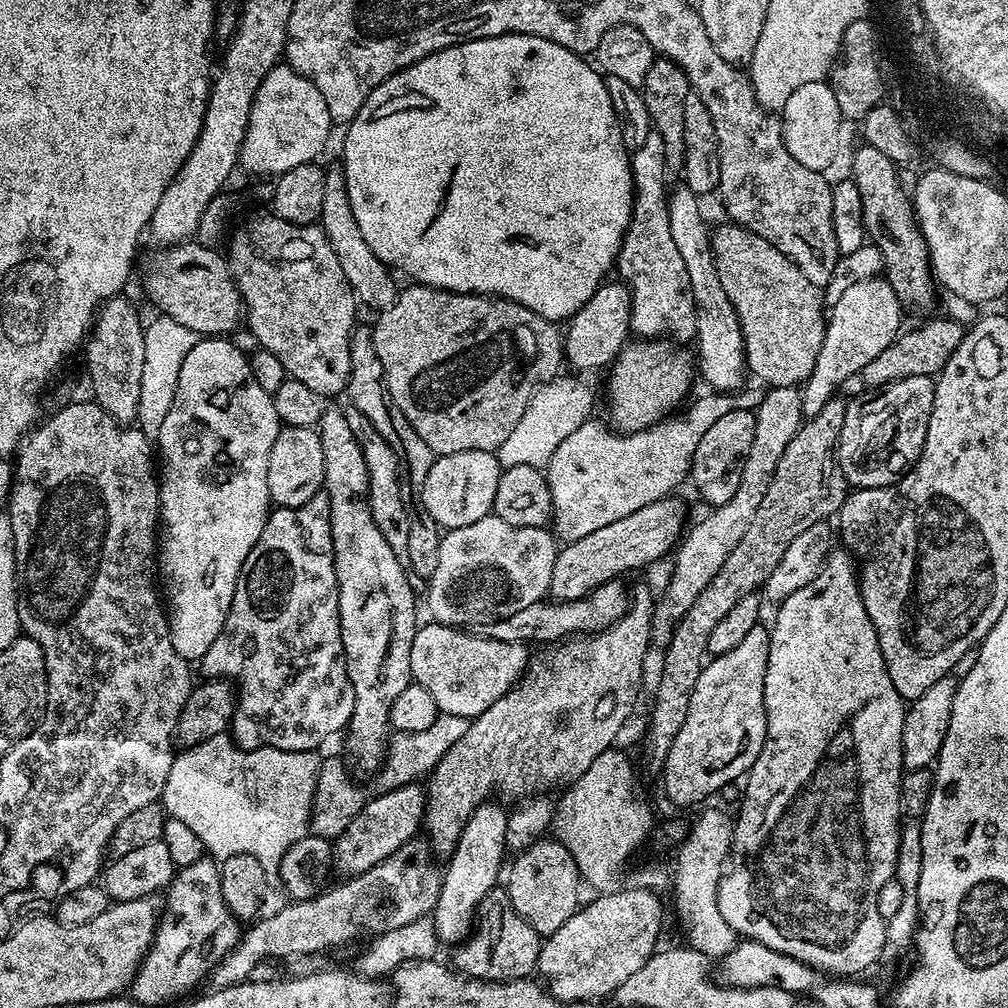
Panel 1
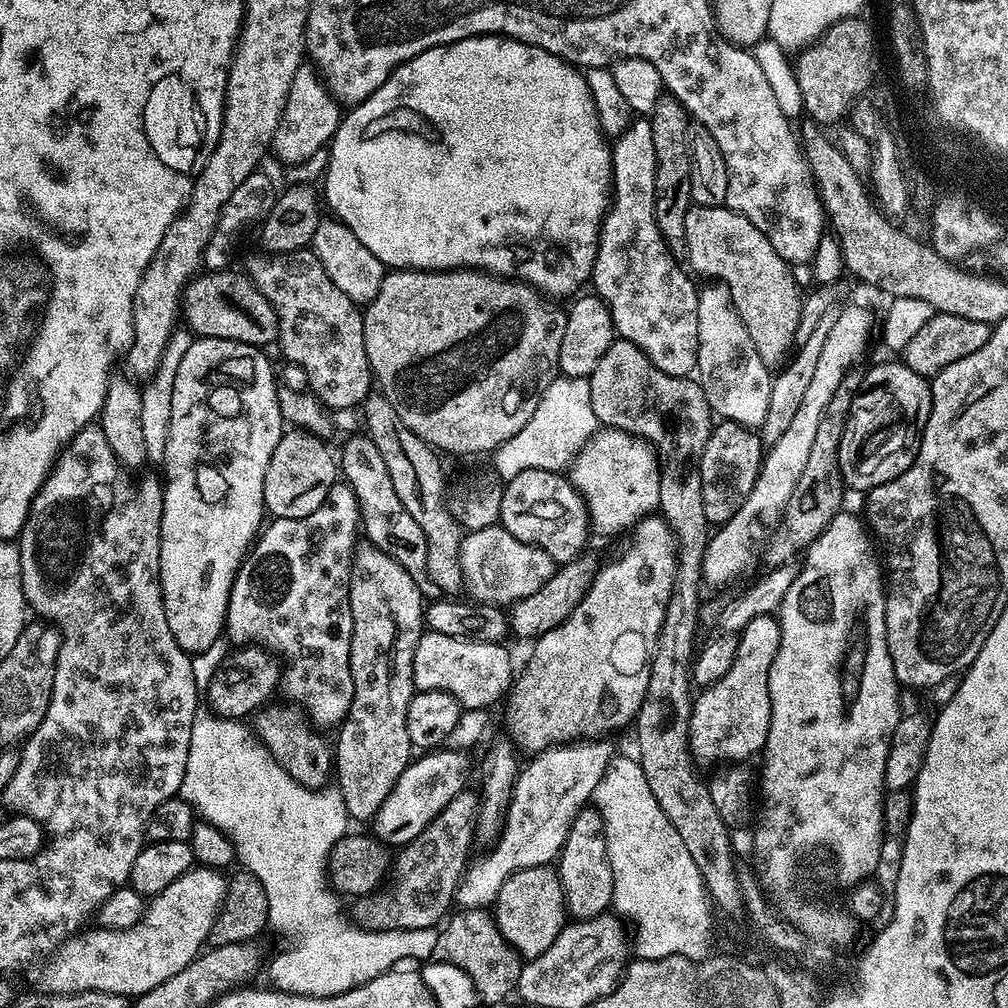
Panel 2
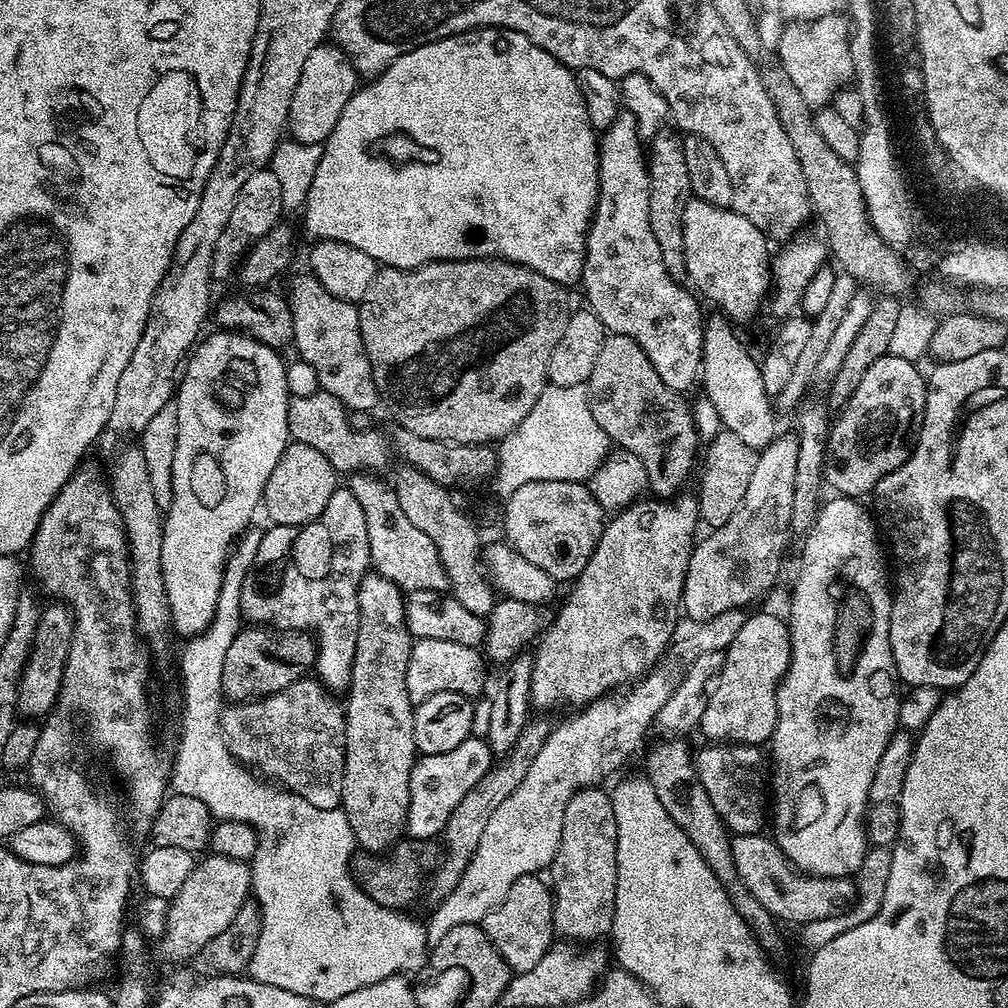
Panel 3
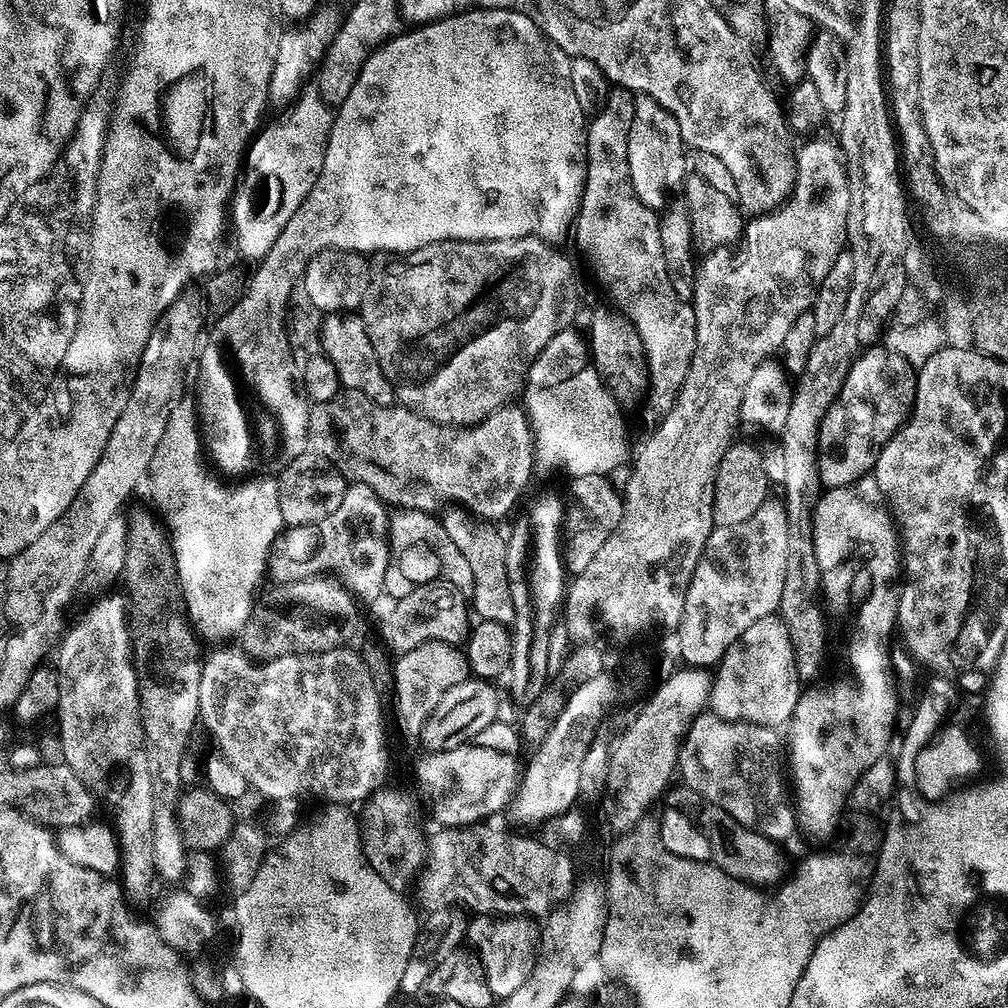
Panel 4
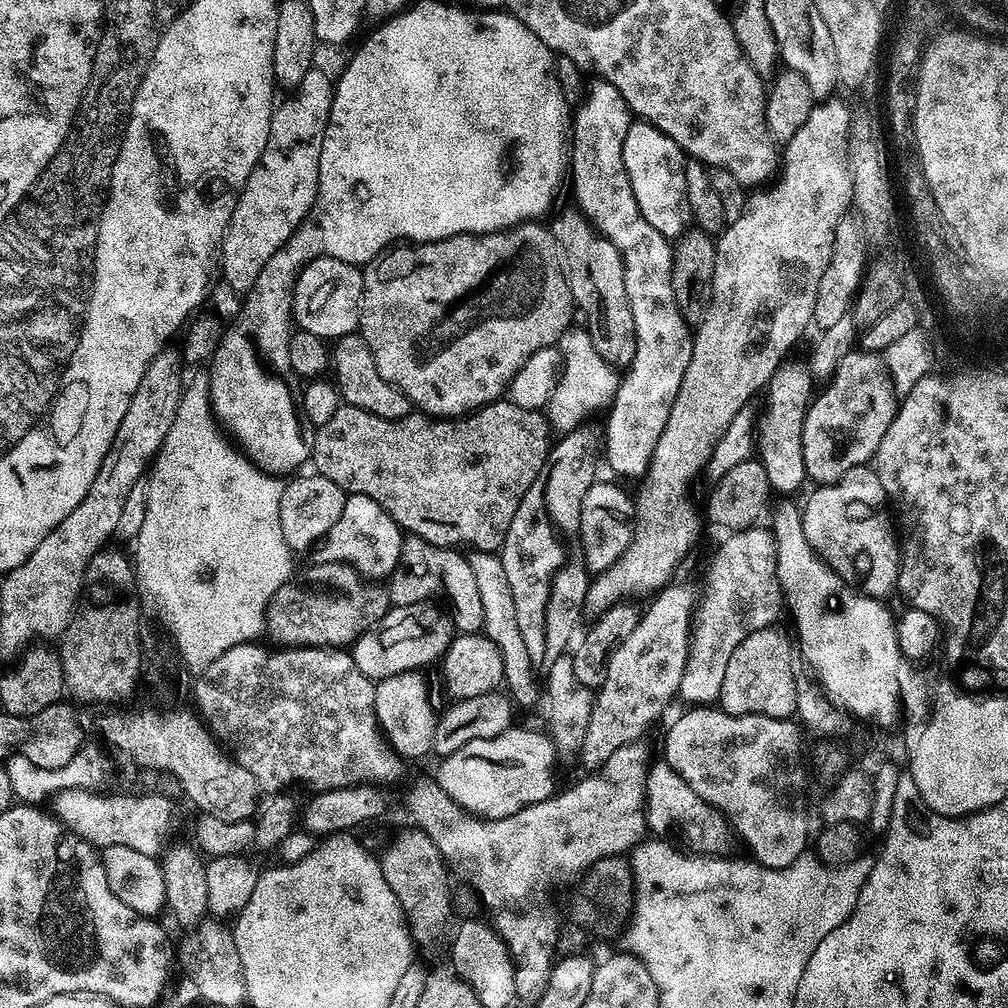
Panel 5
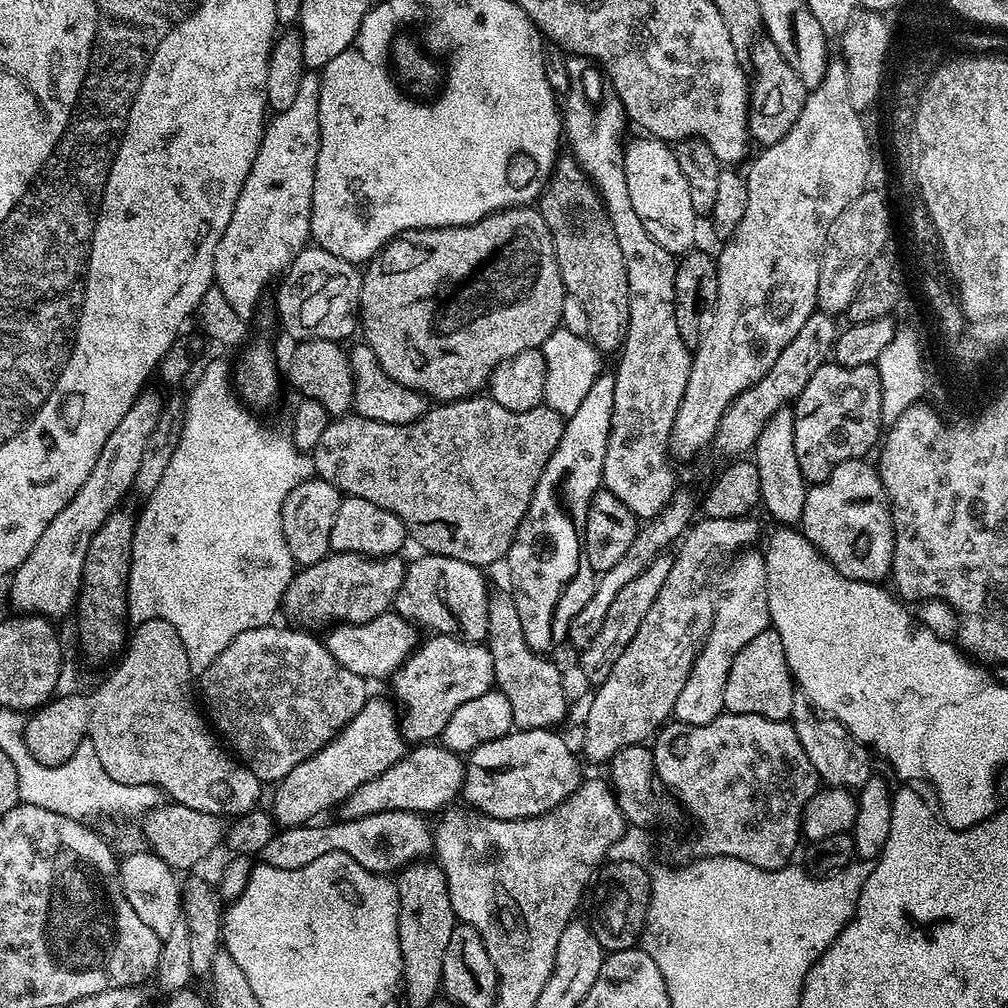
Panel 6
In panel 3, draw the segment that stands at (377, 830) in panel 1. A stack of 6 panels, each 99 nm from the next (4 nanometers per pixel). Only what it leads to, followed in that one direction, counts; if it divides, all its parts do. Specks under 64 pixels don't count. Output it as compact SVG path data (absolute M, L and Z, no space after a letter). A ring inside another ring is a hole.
M480 738L463 740L458 747L446 754L420 756L412 767L410 780L410 798L408 799L408 818L406 832L409 837L418 840L430 840L441 835L443 828L454 814L454 806L482 782L482 778L493 767L494 755L487 743Z

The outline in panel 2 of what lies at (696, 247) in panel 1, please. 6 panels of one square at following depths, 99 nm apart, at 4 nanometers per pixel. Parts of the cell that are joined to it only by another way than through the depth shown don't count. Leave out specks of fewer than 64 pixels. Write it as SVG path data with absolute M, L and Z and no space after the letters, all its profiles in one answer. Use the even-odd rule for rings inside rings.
M719 282L699 289L698 358L696 378L713 413L721 419L736 421L755 429L760 427L769 406L772 372L754 350L754 342L730 298L729 288Z

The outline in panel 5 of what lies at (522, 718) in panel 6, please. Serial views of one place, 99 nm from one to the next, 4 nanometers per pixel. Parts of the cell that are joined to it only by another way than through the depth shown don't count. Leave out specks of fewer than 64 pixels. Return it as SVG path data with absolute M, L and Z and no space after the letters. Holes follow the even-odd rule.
M495 552L467 553L466 559L470 570L474 570L478 582L478 598L482 598L482 614L484 615L483 635L489 636L498 646L500 657L504 663L504 684L508 688L507 695L517 705L528 708L538 700L538 678L532 673L534 662L530 654L526 654L522 636L518 630L517 619L514 618L514 598L511 597L510 586L506 586L506 574L502 570L502 562Z

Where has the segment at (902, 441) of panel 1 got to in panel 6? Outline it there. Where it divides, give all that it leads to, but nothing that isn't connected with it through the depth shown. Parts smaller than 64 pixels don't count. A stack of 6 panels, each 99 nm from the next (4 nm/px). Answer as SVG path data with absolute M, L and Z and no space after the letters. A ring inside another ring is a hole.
M826 362L818 366L802 394L794 401L792 421L798 470L802 470L802 478L809 485L827 480L834 466L842 462L867 457L867 452L877 447L882 436L880 427L885 423L882 418L882 382L875 364L842 366Z

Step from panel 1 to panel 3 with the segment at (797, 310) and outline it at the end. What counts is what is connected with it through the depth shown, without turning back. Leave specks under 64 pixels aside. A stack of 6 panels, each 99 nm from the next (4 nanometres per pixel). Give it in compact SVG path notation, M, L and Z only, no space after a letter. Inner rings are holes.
M693 198L689 200L682 218L682 242L686 246L687 279L692 280L691 287L701 297L709 296L710 299L717 300L721 308L719 311L729 321L754 319L760 303L763 300L765 303L770 292L770 244L758 226L742 218L742 214L732 211L731 207L719 208Z

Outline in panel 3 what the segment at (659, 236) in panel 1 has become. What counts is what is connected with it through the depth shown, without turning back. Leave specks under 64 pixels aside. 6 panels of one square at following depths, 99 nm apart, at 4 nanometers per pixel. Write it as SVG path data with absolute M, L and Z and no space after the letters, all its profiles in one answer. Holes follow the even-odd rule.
M620 110L613 124L599 137L598 147L598 194L592 223L588 225L588 238L584 241L582 285L588 295L587 307L609 333L634 338L634 342L642 346L646 358L654 362L658 378L662 378L670 390L687 393L687 388L692 383L696 384L701 375L706 320L704 316L700 317L701 301L687 287L684 289L681 281L670 278L670 274L666 274L666 266L662 266L662 253L650 230L650 178L646 148L638 134L634 114Z

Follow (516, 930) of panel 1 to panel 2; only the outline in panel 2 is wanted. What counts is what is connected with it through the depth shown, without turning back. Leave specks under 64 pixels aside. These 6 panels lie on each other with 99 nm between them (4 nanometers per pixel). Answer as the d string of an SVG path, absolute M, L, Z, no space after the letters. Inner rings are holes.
M484 906L456 910L447 917L446 923L436 933L434 957L437 961L448 961L461 967L473 979L485 1005L502 1003L508 995L516 992L516 983L520 981L522 957L508 945L506 938L502 938L495 915Z

